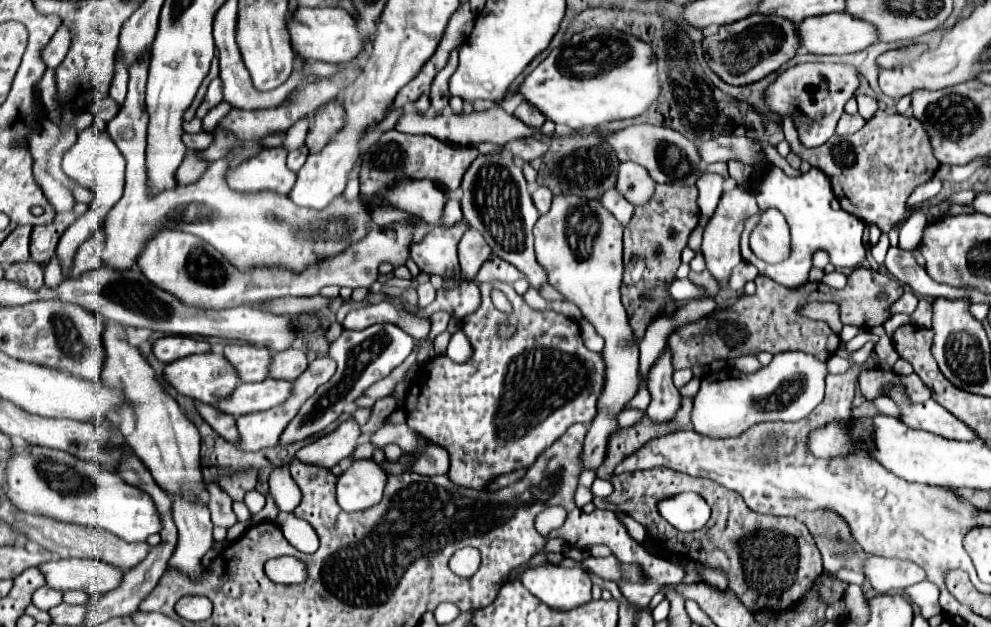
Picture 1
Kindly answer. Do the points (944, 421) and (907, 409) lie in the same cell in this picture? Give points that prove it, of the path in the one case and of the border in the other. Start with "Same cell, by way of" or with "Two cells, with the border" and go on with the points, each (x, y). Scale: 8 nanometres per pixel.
Same cell, by way of (925, 414)

